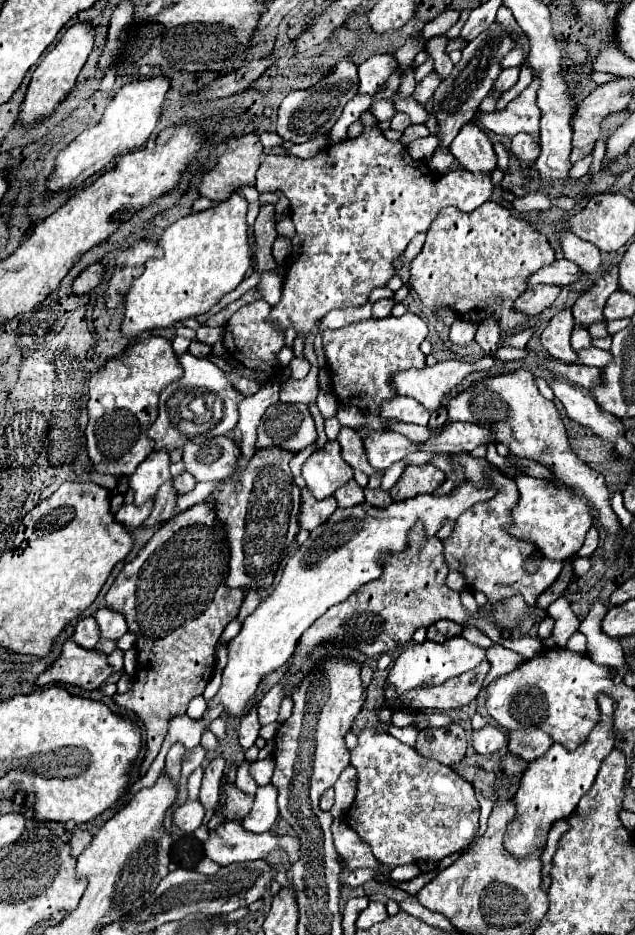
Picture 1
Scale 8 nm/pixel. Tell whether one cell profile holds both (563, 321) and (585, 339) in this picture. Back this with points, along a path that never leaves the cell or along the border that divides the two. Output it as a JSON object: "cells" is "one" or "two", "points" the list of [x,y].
{"cells":"two","points":[[574,324],[574,329],[571,333],[570,344],[572,350],[576,354],[578,354]]}

